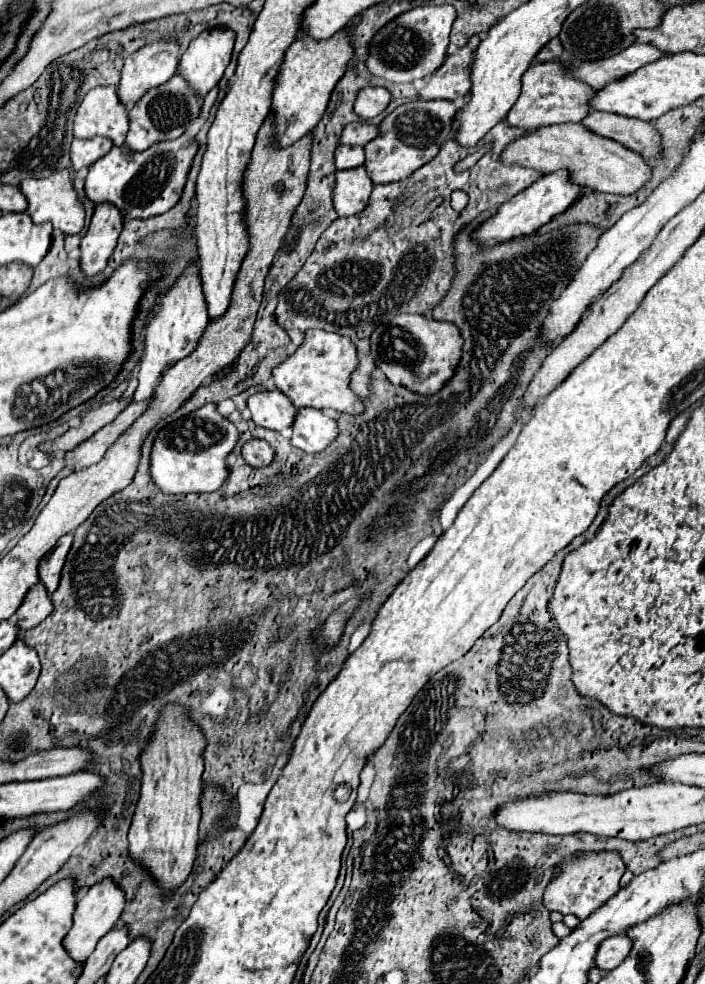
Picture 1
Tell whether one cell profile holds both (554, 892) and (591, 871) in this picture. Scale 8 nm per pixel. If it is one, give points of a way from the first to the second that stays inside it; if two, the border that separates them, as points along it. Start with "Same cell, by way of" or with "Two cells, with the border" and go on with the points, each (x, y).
Same cell, by way of (574, 873)

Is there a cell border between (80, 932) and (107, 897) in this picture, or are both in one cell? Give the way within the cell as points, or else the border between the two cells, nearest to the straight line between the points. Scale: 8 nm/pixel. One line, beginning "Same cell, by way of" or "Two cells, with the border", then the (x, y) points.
Same cell, by way of (106, 903)

